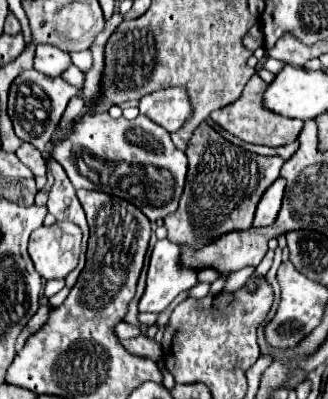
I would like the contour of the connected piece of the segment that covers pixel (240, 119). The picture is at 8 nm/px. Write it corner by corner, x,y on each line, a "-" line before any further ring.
254,74
254,76
248,80
248,84
246,84
242,96
240,96
236,102
232,102
232,104
228,104
228,106
224,106
224,108
220,108
220,110
214,110
214,112
210,114
210,118
212,118
218,126
222,126
226,132
234,134
236,138
240,138
240,140
244,140
244,142
248,142
248,144
262,144
262,146
272,146
272,148
292,144
292,142
298,138
298,134
302,132
304,122
302,122
302,120
294,120
294,118
280,116
280,114
276,114
276,112
264,108
264,106
262,106
262,98
264,98
266,88
268,88
268,84
266,84
258,74

